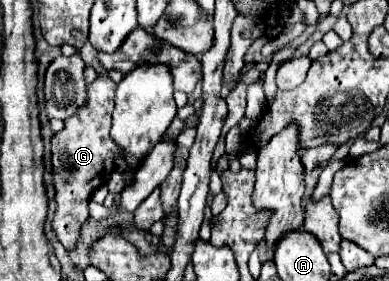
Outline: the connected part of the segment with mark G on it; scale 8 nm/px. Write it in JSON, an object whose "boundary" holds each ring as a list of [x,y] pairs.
{"boundary":[[[97,77],[91,85],[87,85],[87,103],[77,109],[77,113],[65,119],[65,127],[53,135],[51,141],[51,173],[53,173],[53,187],[55,187],[55,217],[51,227],[57,239],[63,243],[65,249],[73,249],[79,237],[81,225],[89,217],[89,201],[95,189],[107,185],[113,169],[115,159],[123,157],[119,145],[111,139],[111,113],[115,105],[115,91],[117,83],[111,77]]]}

